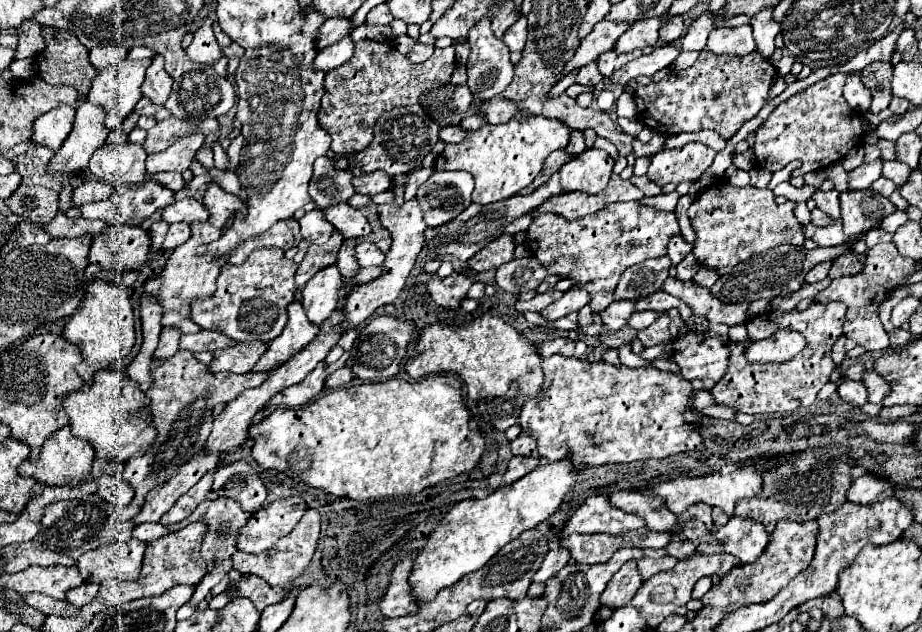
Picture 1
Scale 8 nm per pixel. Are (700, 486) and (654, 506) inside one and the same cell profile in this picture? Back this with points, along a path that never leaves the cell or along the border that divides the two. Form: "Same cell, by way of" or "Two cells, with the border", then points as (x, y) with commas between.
Two cells, with the border (648, 489), (649, 492), (664, 499), (665, 506), (668, 506), (668, 509), (673, 514), (679, 516)

